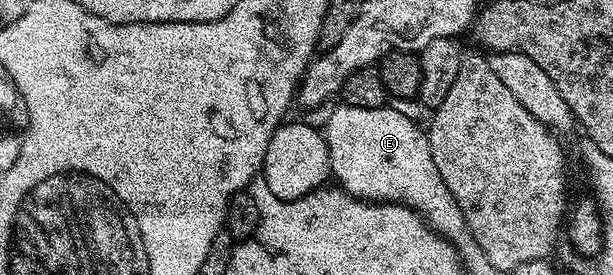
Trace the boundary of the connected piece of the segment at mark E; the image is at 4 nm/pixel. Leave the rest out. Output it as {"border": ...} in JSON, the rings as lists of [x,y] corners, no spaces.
{"border":[[[343,102],[337,105],[323,134],[332,163],[331,175],[339,187],[351,196],[369,202],[384,202],[384,194],[398,194],[397,204],[402,204],[402,198],[406,198],[406,202],[416,200],[415,206],[418,206],[418,213],[423,217],[427,212],[444,212],[448,204],[456,204],[454,194],[450,194],[446,182],[442,182],[442,174],[438,174],[438,166],[434,166],[425,129],[417,121],[406,118],[392,106],[366,110],[362,106],[350,106]]]}

